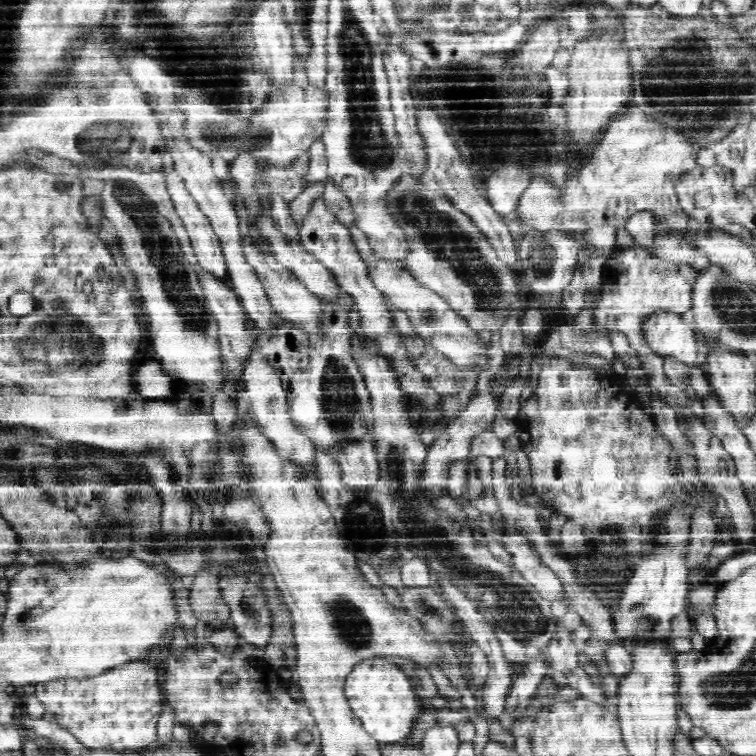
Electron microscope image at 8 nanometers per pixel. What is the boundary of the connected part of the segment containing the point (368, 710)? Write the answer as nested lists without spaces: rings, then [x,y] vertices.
[[[374,657],[361,662],[346,678],[345,691],[354,714],[370,736],[381,744],[406,743],[422,716],[421,698],[418,699],[410,676],[388,657]]]

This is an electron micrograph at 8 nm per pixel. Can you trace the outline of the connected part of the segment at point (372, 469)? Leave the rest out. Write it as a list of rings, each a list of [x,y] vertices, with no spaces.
[[[356,442],[356,446],[346,446],[344,456],[337,459],[343,481],[354,492],[368,492],[378,484],[378,460],[372,446],[366,442]]]

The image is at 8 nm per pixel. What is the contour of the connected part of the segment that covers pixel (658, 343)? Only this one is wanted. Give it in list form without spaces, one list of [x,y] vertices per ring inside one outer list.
[[[651,312],[639,326],[646,346],[663,361],[666,358],[692,362],[696,356],[696,338],[690,324],[681,315],[668,312]]]

